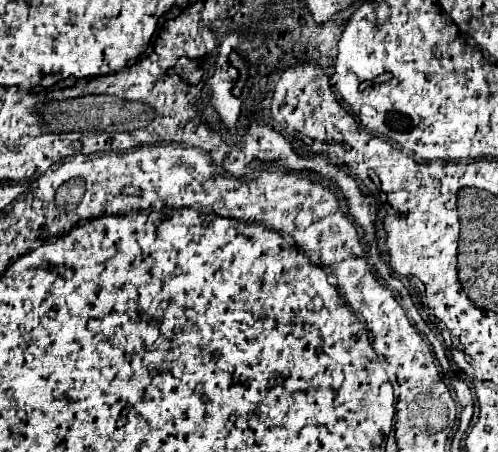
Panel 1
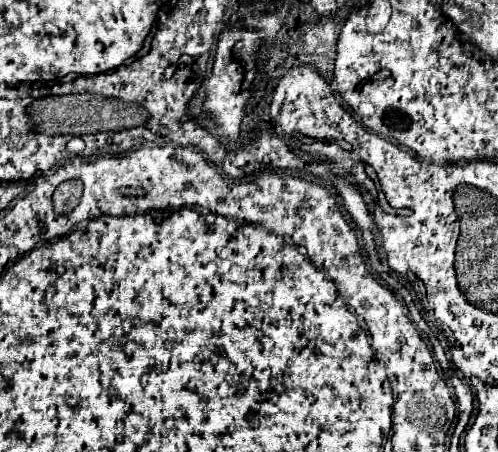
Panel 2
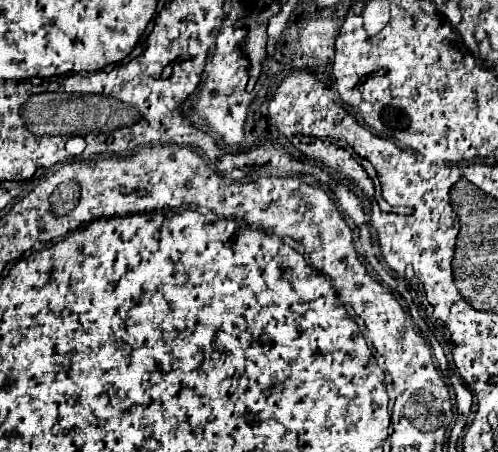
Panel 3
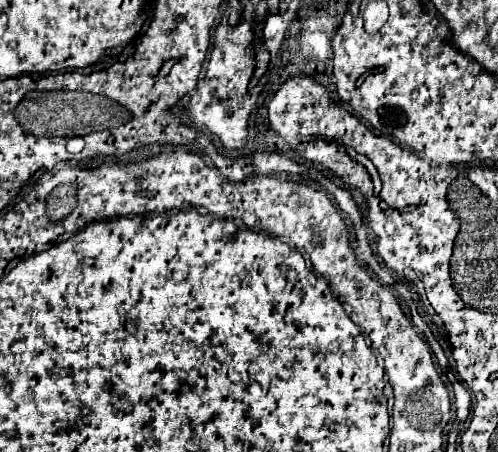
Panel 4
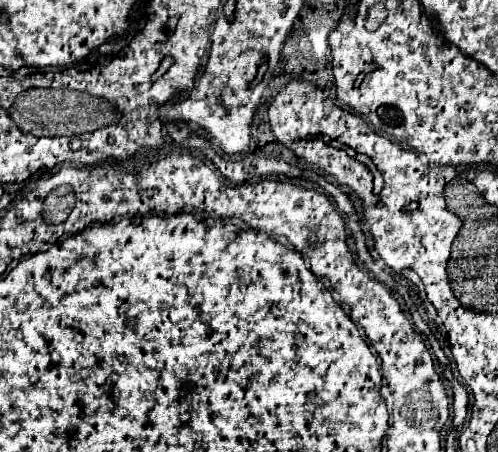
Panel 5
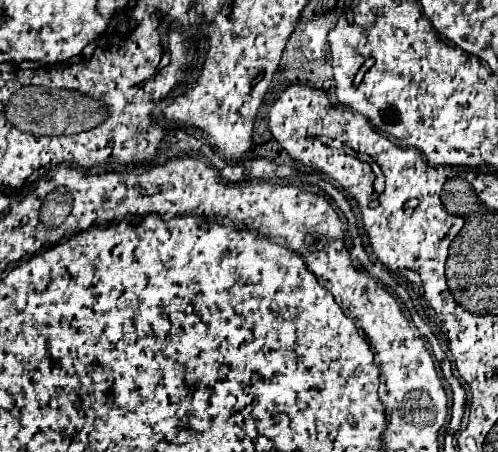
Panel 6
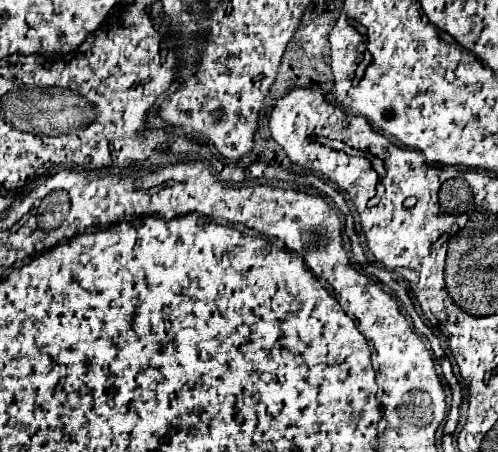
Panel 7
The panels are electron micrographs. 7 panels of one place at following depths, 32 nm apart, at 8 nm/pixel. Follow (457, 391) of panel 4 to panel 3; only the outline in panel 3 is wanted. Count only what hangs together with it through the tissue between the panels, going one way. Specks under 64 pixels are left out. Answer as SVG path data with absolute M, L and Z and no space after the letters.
M452 380L452 386L454 386L454 394L456 394L458 412L462 416L468 416L470 408L472 408L472 394L470 394L470 390L460 380Z

